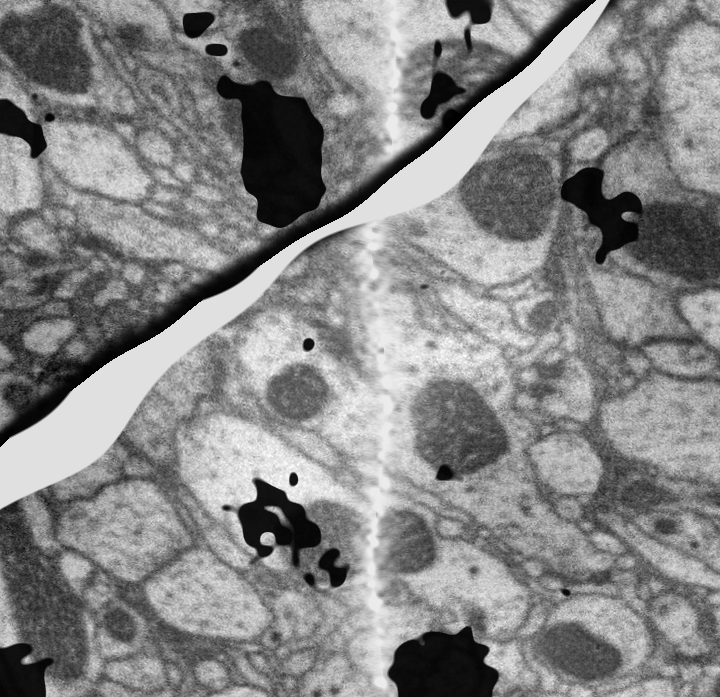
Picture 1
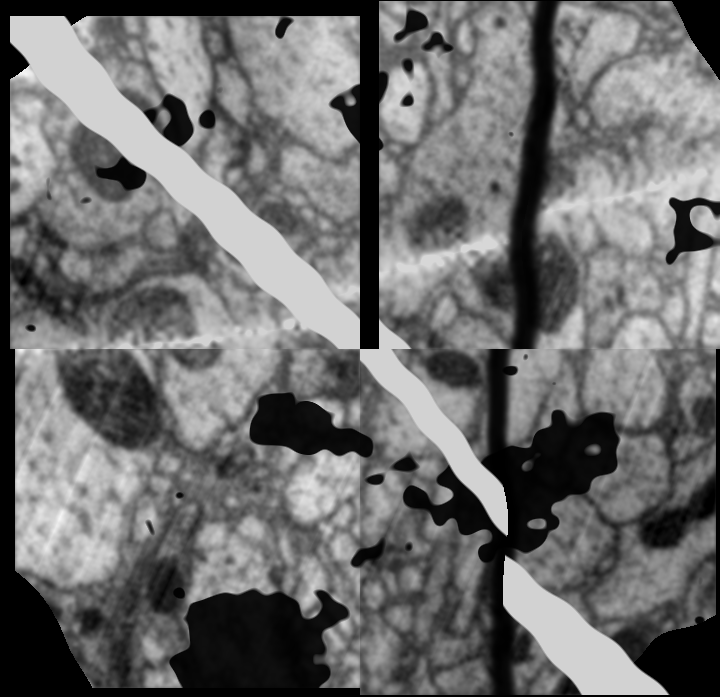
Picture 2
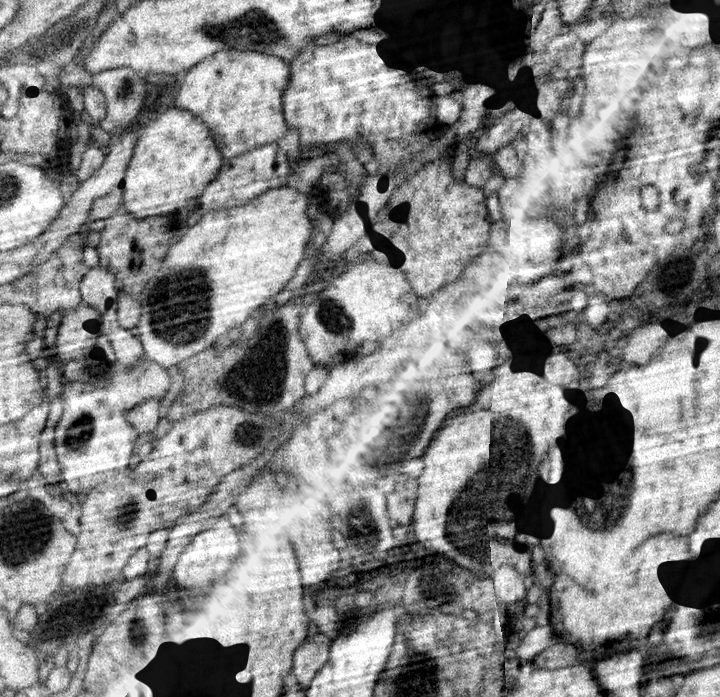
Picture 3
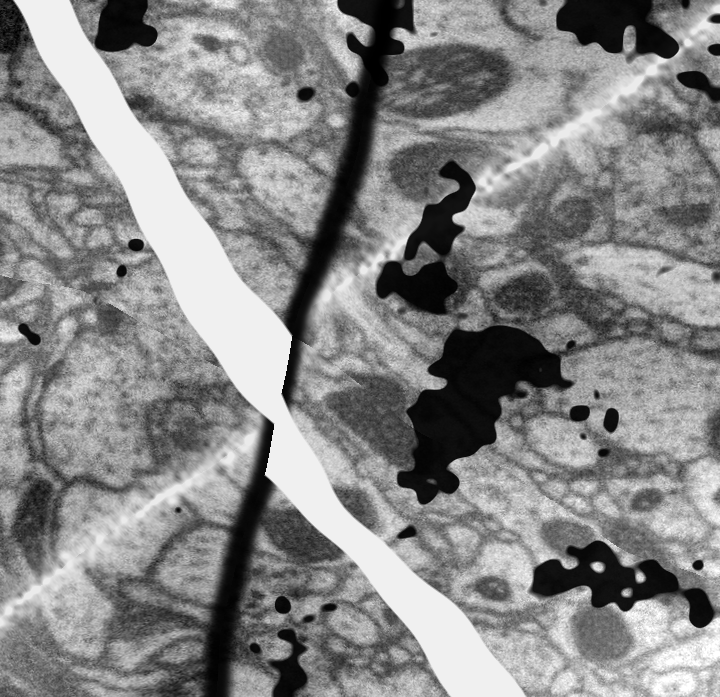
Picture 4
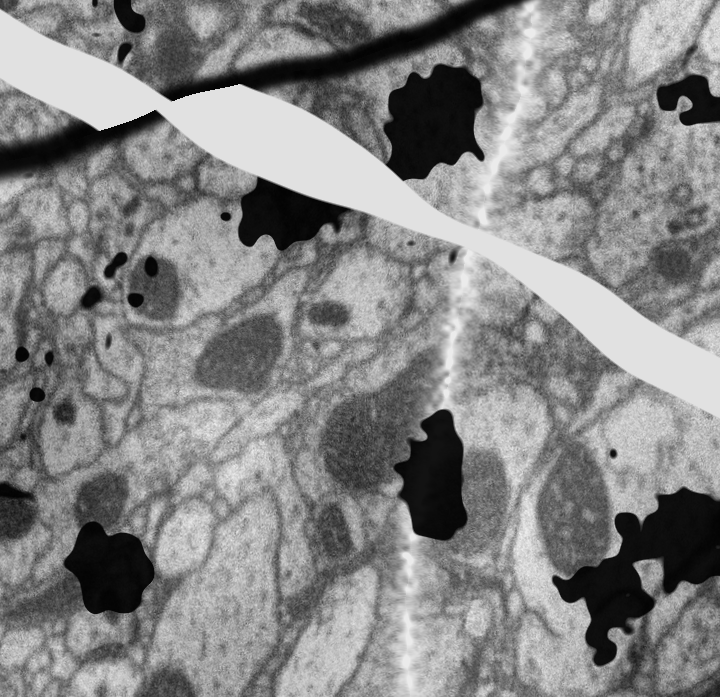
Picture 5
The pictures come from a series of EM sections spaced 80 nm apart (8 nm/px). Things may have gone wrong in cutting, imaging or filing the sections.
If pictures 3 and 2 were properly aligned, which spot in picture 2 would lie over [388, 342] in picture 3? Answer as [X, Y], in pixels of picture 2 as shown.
[370, 400]

